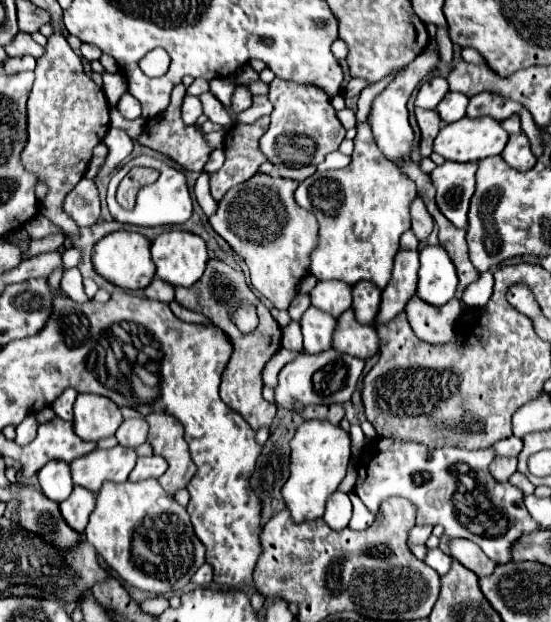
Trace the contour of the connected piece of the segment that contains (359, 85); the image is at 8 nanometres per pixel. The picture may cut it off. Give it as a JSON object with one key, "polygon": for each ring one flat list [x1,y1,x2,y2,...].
{"polygon":[[352,78,346,87,343,89,345,97,358,96,361,91,366,88,367,82,360,78]]}

